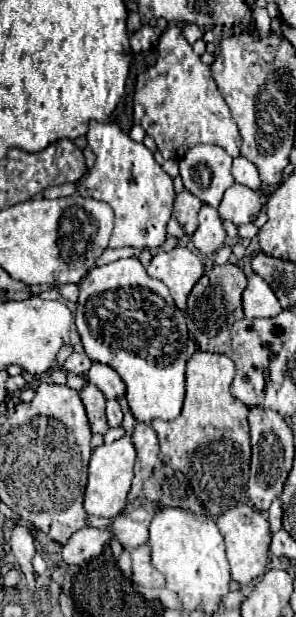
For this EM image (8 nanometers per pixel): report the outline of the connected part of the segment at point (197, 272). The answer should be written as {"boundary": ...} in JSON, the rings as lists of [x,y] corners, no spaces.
{"boundary":[[[174,247],[168,253],[156,253],[148,263],[146,273],[166,283],[170,295],[176,301],[176,307],[184,311],[188,293],[192,291],[194,283],[204,275],[204,265],[198,255],[194,255],[188,247]]]}

